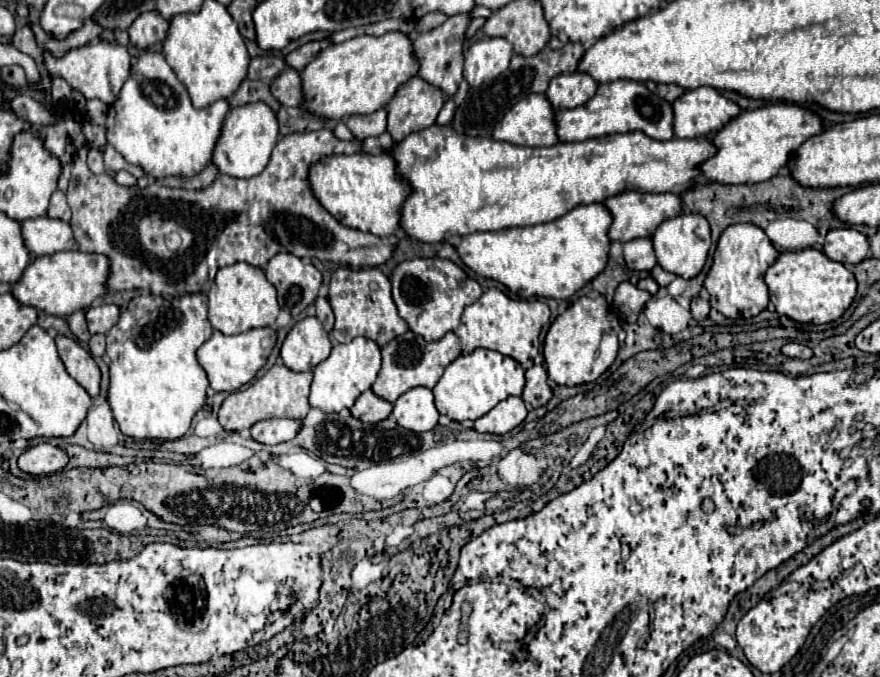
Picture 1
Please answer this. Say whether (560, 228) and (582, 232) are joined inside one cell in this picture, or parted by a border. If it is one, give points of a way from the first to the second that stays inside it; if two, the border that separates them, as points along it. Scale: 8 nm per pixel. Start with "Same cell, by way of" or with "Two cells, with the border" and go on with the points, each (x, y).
Same cell, by way of (571, 229)

